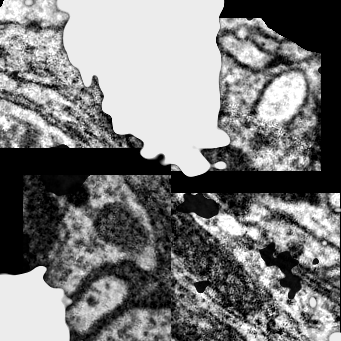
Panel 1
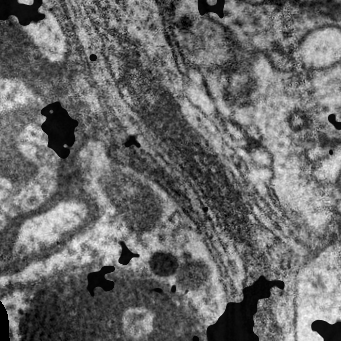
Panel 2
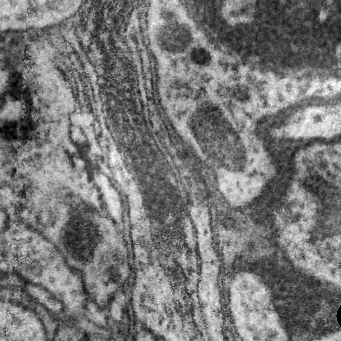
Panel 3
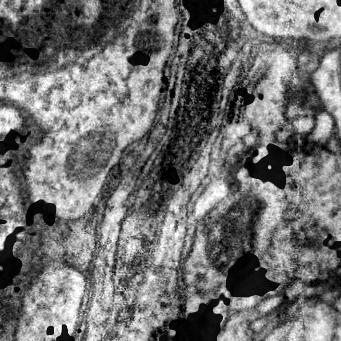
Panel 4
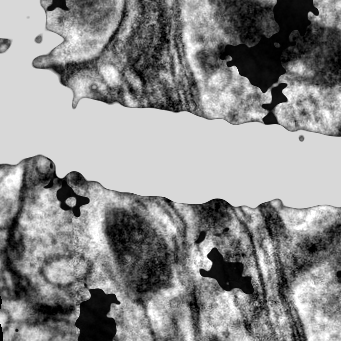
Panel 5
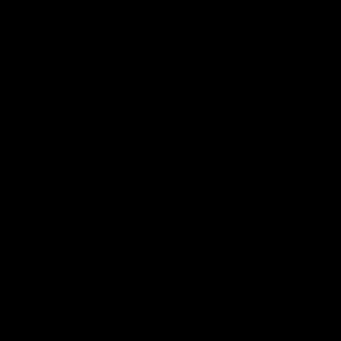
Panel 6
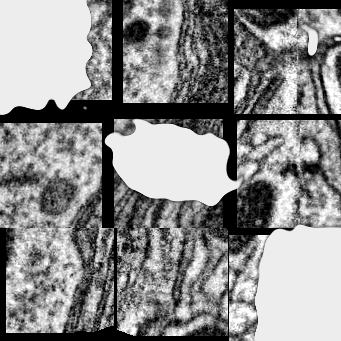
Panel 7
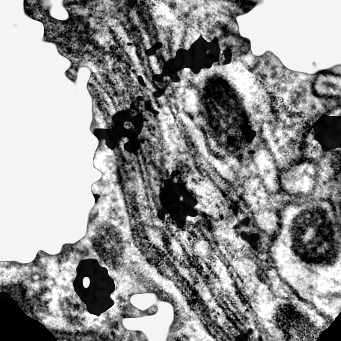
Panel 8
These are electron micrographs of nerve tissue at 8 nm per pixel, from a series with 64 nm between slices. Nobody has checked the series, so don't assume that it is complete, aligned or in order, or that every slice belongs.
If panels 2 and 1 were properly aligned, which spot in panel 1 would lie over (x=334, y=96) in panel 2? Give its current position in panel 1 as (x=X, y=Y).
(x=236, y=81)

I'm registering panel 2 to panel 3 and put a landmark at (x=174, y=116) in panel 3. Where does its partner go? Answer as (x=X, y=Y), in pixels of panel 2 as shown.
(x=172, y=199)

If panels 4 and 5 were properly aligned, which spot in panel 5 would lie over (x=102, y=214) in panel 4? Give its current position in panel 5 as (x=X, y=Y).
(x=270, y=227)

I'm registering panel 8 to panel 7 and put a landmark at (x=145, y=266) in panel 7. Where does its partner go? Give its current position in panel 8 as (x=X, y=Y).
(x=214, y=233)

